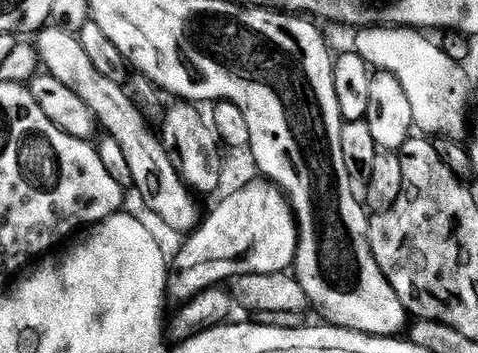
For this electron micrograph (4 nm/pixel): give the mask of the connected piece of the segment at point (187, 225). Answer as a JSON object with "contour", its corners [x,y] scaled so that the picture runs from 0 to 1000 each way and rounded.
{"contour":[[[123,74],[88,79],[73,102],[84,190],[140,244],[140,255],[153,255],[182,295],[205,360],[213,371],[218,365],[249,419],[293,572],[293,620],[316,635],[324,618],[333,637],[366,663],[402,660],[421,626],[412,561],[387,524],[335,388],[322,371],[316,374],[297,317],[245,235],[203,198],[184,142],[161,113],[167,110],[155,93],[134,91]]]}

